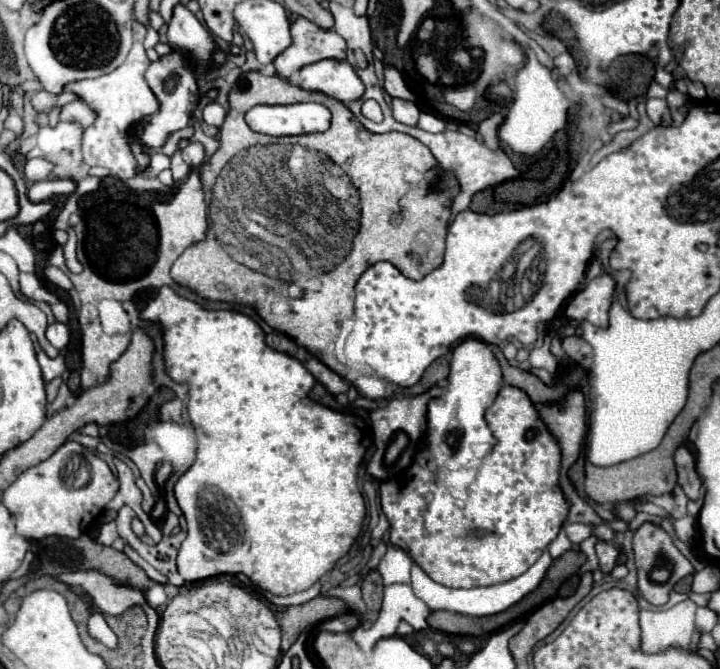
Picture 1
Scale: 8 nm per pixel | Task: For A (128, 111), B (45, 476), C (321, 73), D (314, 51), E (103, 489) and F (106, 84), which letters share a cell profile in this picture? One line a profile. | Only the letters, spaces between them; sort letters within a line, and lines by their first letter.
A F
B E
C
D

